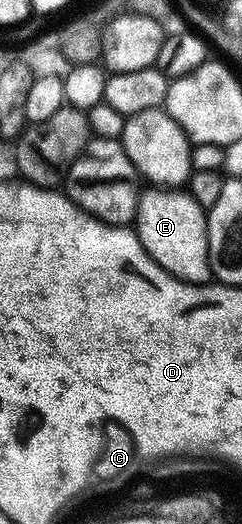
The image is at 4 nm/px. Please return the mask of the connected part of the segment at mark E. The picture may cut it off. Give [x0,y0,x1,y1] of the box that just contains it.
[135,189,211,283]

